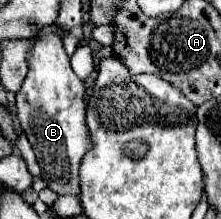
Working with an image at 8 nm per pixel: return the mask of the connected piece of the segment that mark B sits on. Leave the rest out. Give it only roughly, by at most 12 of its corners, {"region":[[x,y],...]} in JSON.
{"region":[[57,35],[33,45],[17,117],[47,187],[79,197],[85,83]]}

